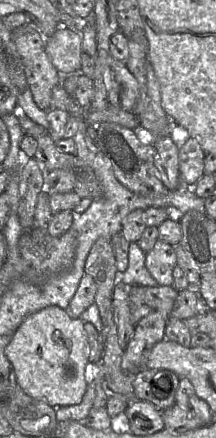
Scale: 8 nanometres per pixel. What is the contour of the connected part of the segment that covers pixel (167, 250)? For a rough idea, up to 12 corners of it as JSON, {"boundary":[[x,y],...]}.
{"boundary":[[158,240],[145,266],[158,285],[173,286],[175,247]]}

